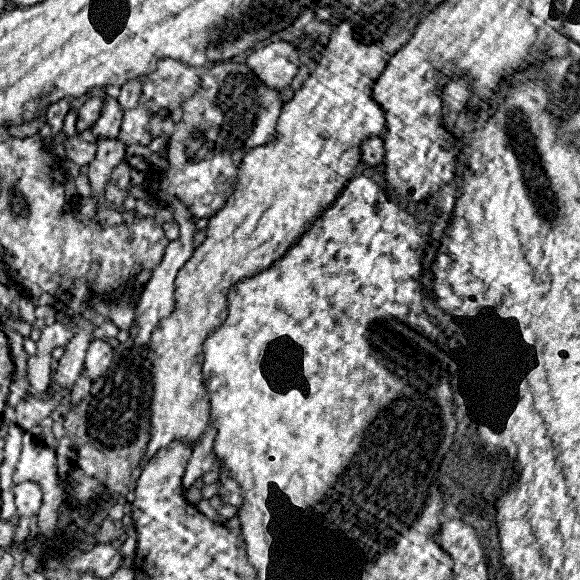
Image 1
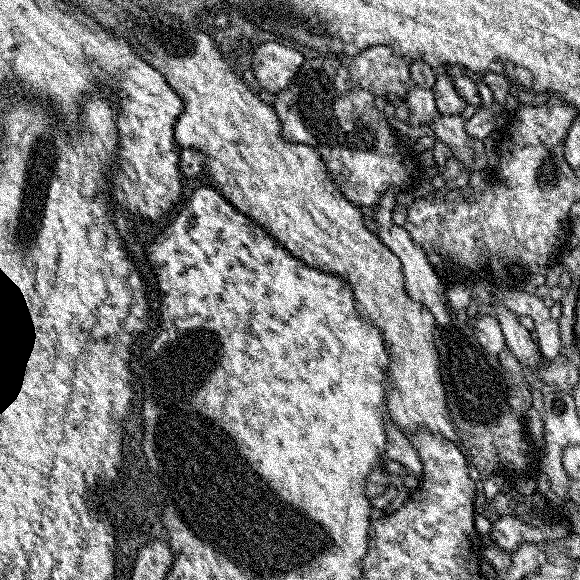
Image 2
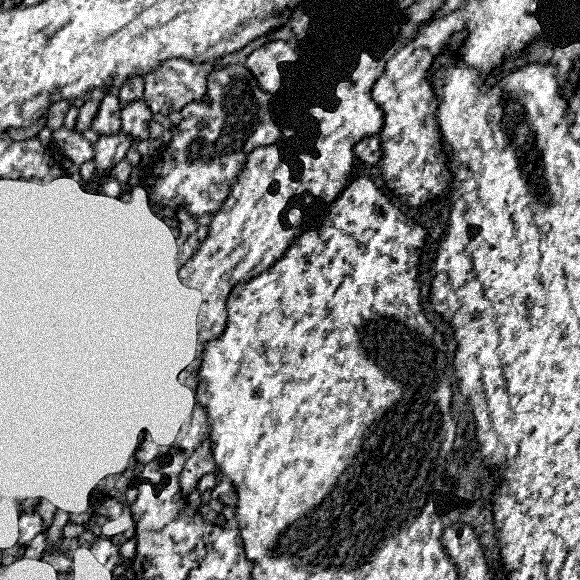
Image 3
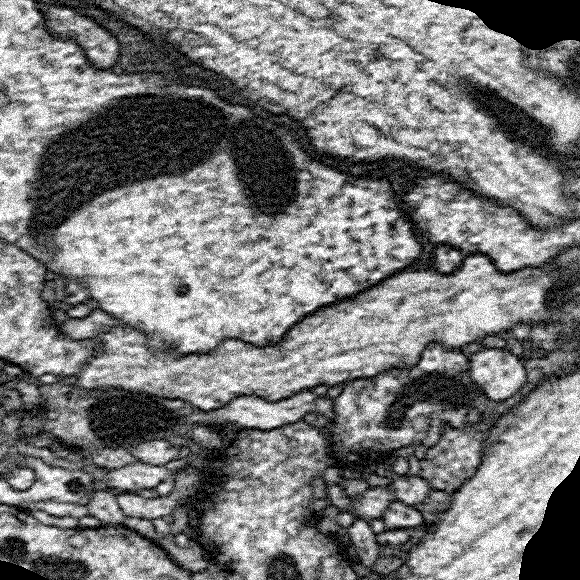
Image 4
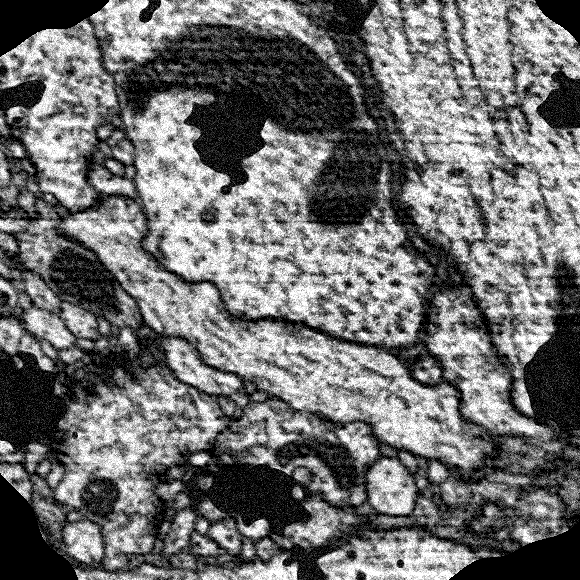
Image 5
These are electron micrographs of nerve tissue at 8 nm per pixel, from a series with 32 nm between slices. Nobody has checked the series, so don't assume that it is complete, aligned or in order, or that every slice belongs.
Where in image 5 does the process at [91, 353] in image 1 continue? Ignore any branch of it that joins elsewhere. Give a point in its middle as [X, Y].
[80, 322]

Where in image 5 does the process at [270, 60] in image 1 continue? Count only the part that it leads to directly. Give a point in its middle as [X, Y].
[391, 489]

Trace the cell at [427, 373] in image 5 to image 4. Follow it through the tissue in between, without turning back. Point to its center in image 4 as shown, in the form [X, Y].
[447, 259]

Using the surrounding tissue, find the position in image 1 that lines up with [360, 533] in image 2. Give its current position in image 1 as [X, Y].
[251, 540]

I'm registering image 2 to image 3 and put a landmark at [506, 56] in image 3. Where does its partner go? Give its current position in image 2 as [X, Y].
[45, 86]

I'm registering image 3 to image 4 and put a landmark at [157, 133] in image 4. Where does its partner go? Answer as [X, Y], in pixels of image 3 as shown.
[398, 464]

